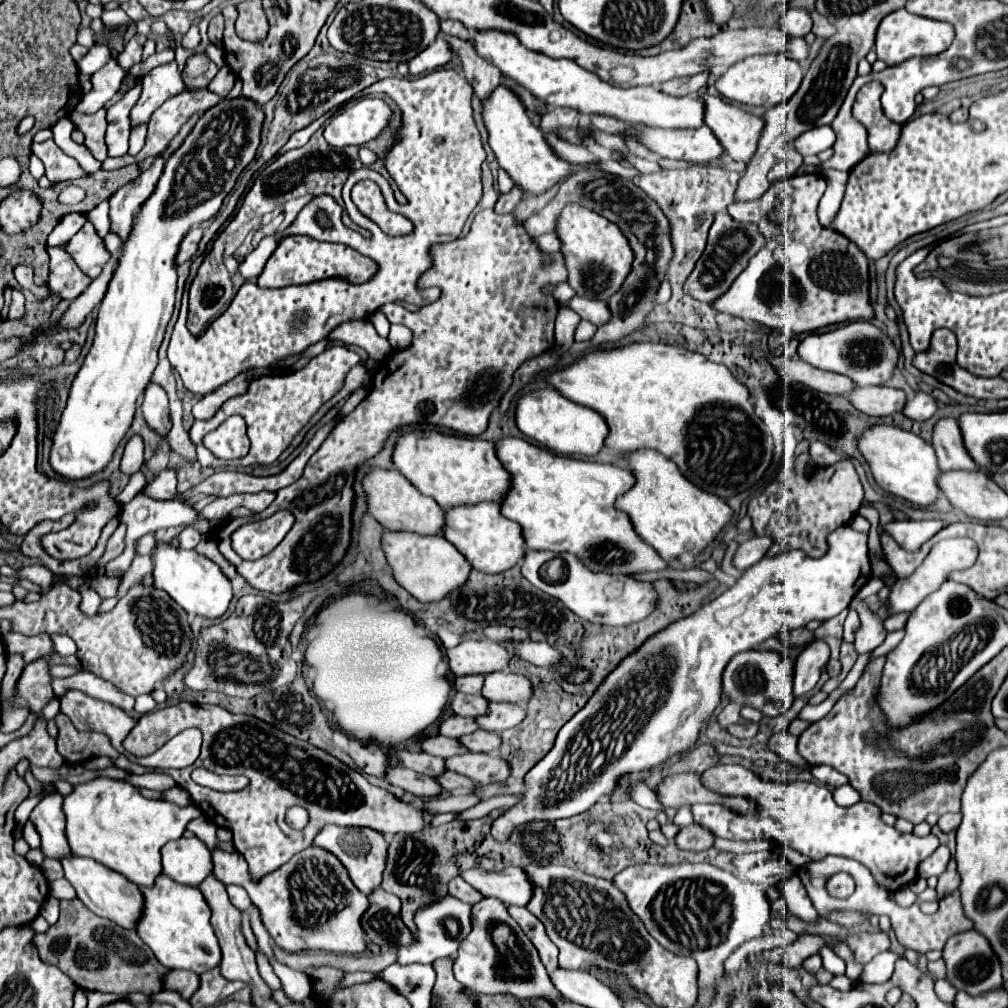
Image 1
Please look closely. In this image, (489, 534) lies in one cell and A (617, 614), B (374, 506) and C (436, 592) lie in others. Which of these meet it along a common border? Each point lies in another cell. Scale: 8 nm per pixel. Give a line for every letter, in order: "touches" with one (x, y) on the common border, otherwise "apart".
A: touches (522, 557)
B: touches (443, 522)
C: touches (458, 550)

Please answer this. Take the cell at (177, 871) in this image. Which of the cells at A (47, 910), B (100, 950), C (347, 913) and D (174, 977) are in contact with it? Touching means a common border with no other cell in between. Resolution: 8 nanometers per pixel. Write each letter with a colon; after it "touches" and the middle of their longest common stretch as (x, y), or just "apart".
A: apart
B: apart
C: touches (212, 862)
D: apart

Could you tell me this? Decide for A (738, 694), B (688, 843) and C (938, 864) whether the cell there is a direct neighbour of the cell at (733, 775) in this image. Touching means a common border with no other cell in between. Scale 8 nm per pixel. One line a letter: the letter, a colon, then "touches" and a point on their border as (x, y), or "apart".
A: apart
B: touches (705, 827)
C: touches (926, 857)

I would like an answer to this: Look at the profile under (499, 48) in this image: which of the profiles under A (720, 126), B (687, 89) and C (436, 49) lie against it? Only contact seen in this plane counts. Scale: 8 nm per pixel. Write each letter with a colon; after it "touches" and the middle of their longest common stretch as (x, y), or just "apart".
A: touches (703, 107)
B: touches (674, 95)
C: apart

